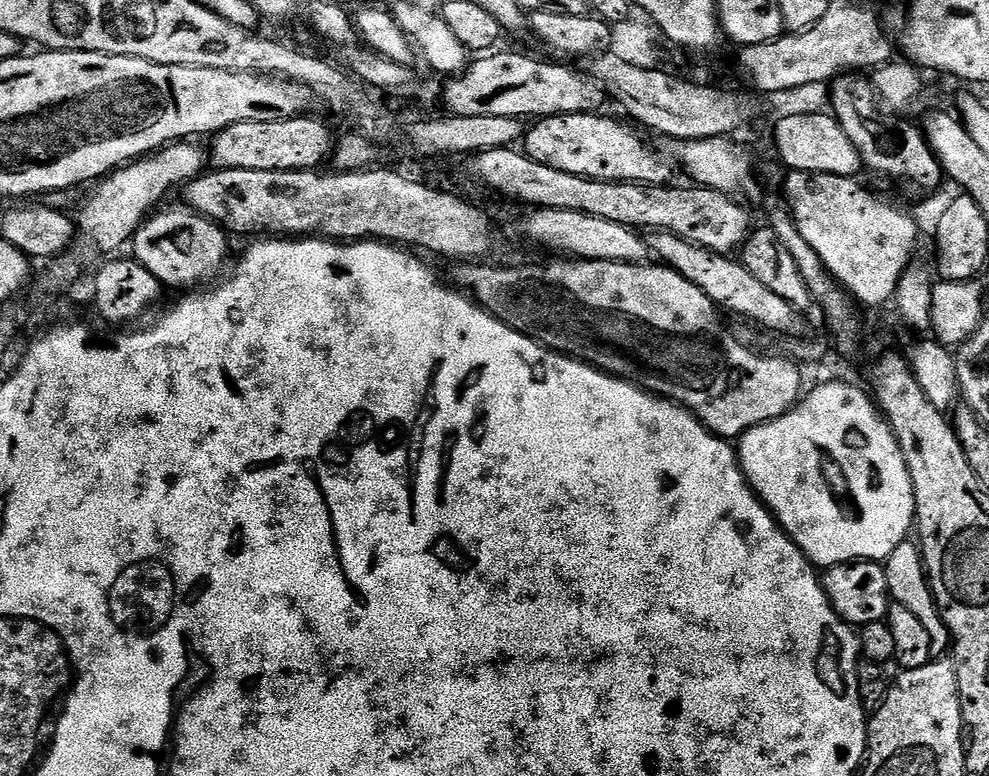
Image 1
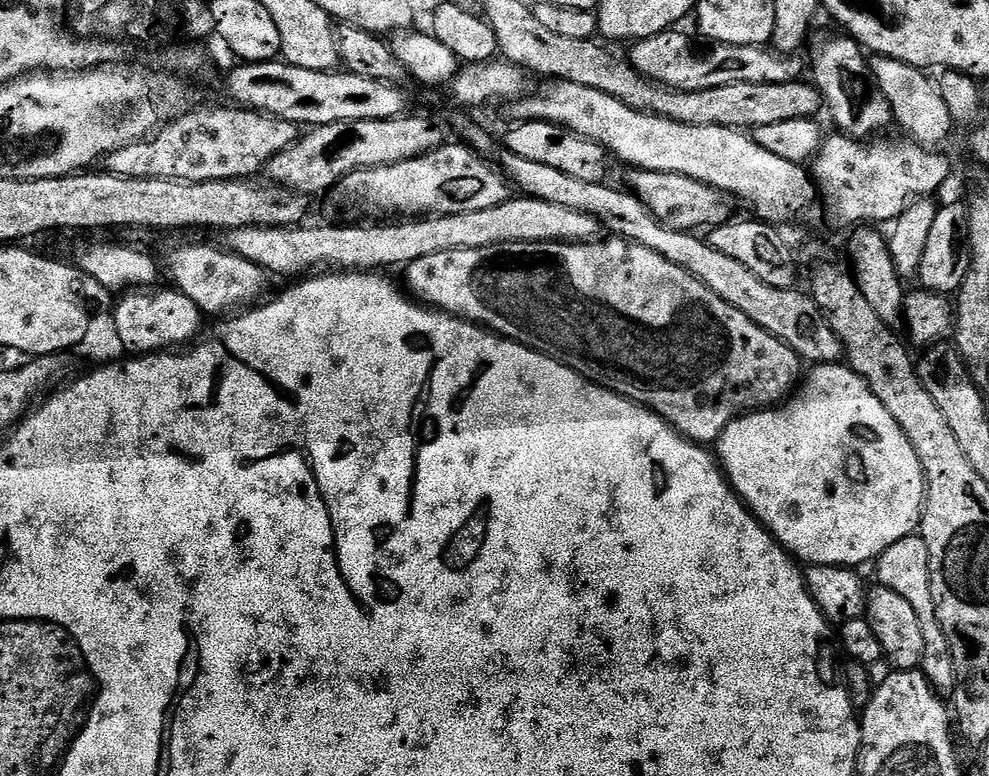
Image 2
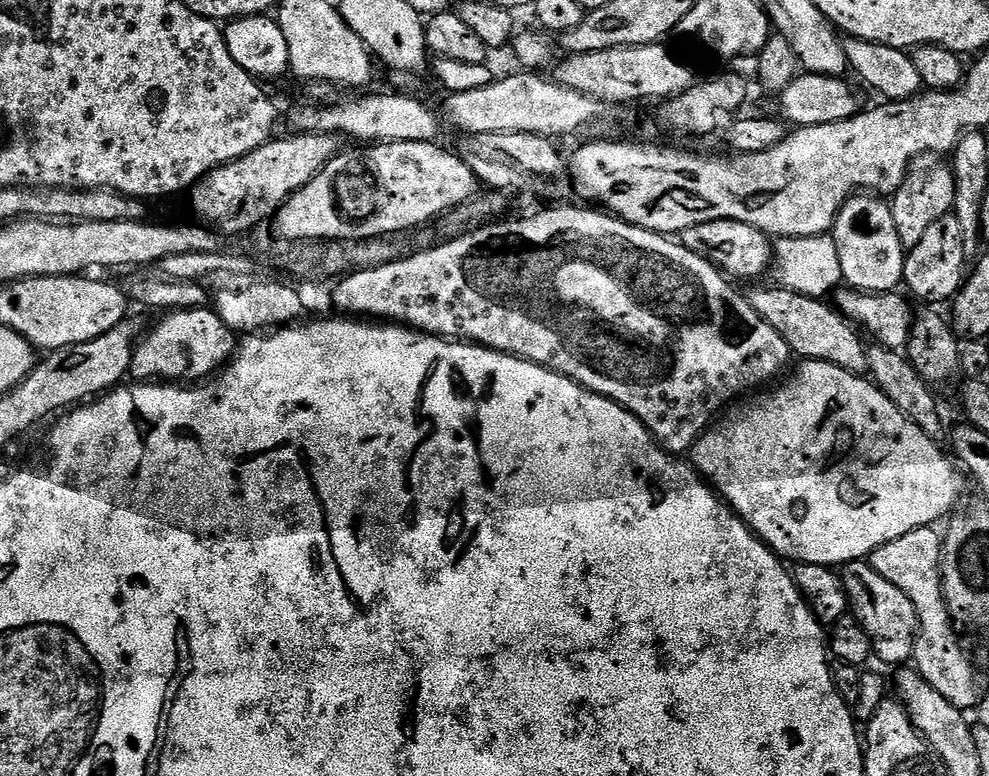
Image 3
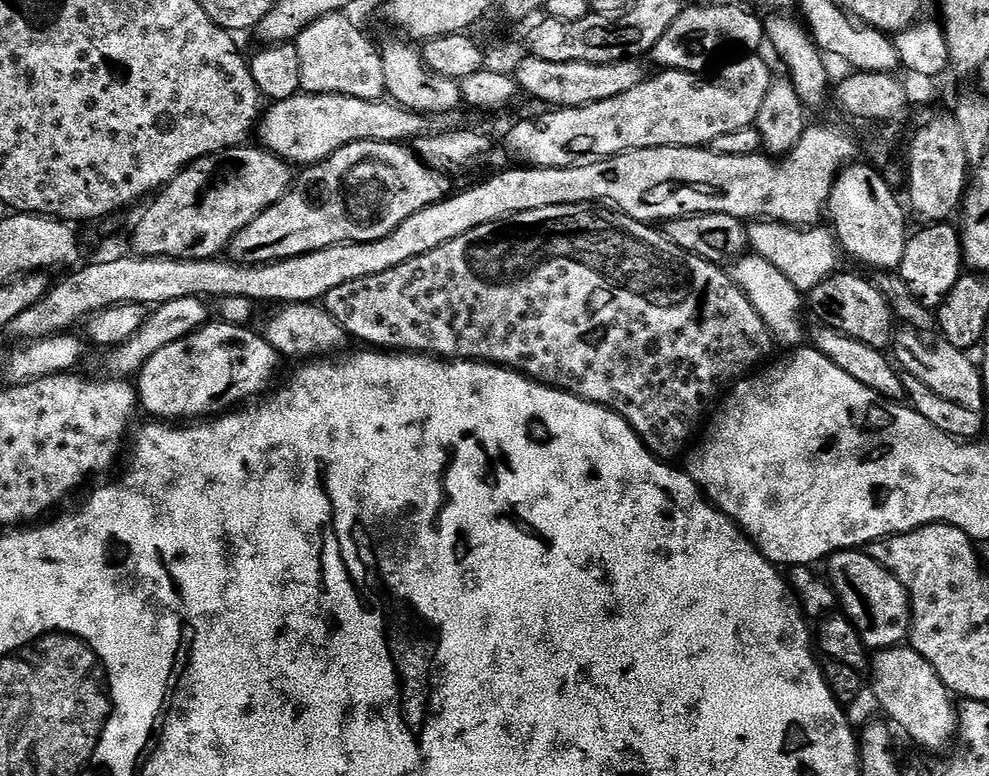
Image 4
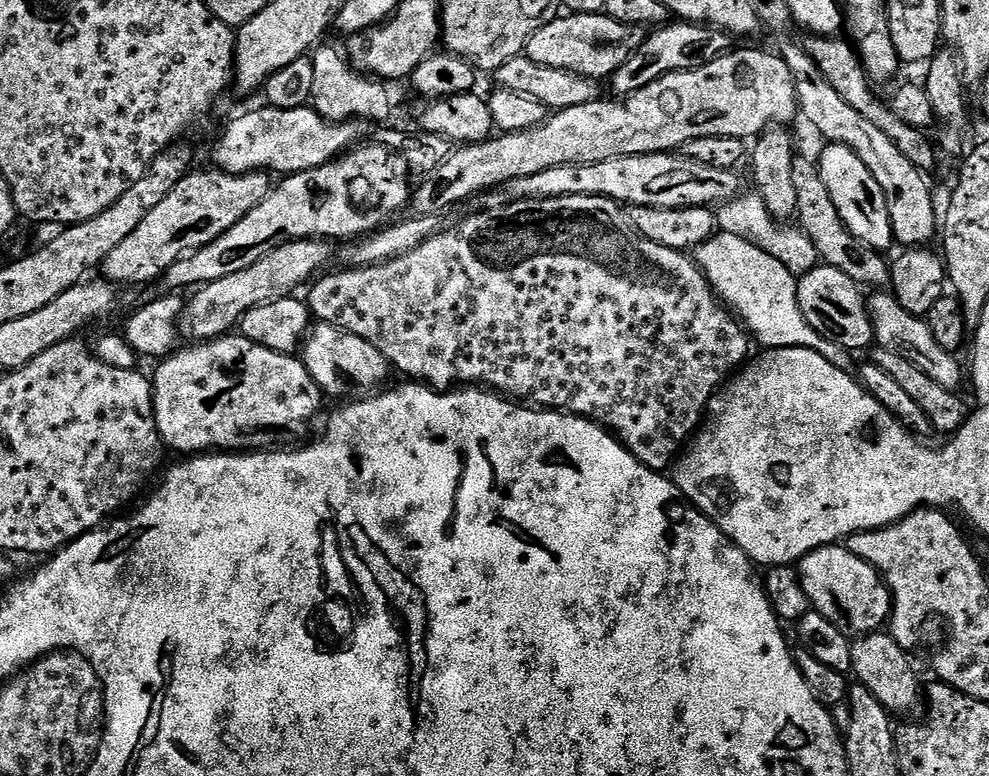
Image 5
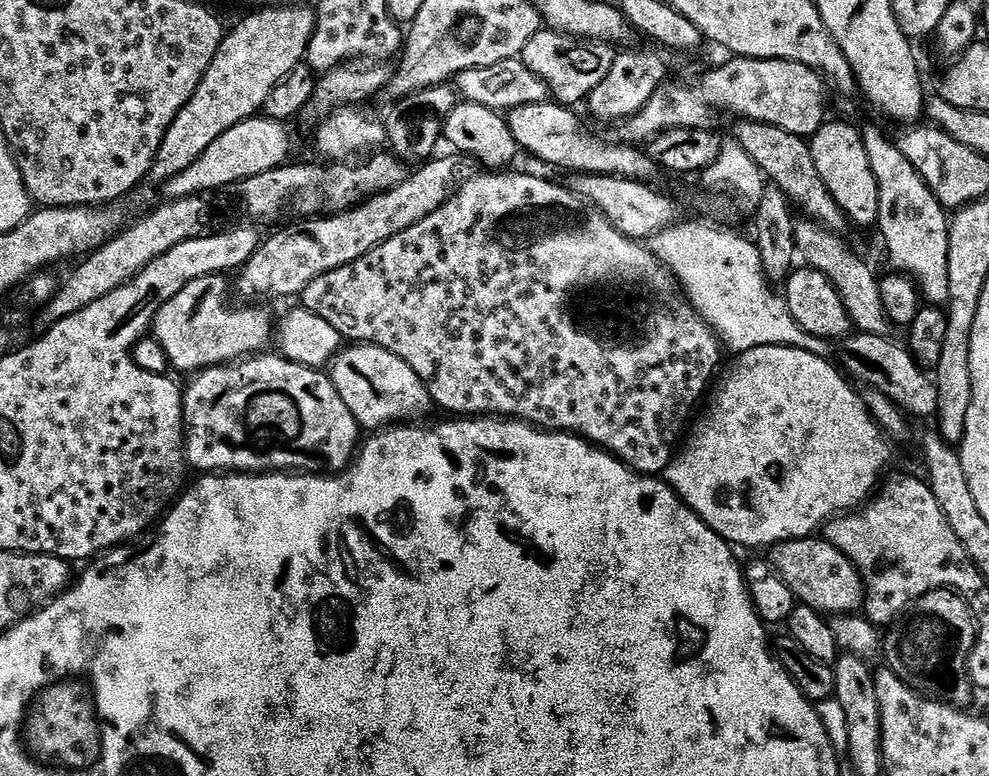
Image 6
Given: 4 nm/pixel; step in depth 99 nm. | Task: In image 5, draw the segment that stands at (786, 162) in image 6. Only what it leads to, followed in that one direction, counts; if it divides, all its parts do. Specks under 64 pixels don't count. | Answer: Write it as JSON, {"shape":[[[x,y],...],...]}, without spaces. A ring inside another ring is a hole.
{"shape":[[[803,154],[797,155],[794,162],[794,190],[798,194],[798,227],[814,244],[819,259],[834,270],[842,270],[846,278],[854,278],[854,282],[868,290],[884,290],[892,283],[892,270],[889,261],[884,261],[883,251],[866,246],[842,222],[842,214],[838,214],[838,206],[834,206],[834,198],[830,198],[830,190],[826,190],[826,182],[820,177],[820,166]]]}

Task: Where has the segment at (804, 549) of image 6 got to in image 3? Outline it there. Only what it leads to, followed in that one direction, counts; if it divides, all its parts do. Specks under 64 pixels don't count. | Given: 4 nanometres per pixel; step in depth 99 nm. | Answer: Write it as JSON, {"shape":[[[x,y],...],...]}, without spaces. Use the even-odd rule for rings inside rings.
{"shape":[[[867,559],[852,560],[839,569],[840,581],[848,595],[851,615],[866,630],[872,643],[875,659],[884,664],[904,666],[913,659],[916,651],[916,637],[920,623],[914,610],[914,602],[894,586],[886,582],[878,570],[874,570]]]}

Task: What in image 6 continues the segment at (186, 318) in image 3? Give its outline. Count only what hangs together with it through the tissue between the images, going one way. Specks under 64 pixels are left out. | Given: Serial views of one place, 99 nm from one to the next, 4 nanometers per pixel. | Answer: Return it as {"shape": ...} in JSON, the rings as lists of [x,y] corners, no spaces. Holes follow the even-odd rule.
{"shape":[[[257,354],[231,364],[216,364],[212,368],[204,368],[195,373],[192,380],[183,389],[184,393],[184,458],[189,469],[196,474],[212,474],[219,470],[224,474],[263,474],[265,472],[286,472],[289,474],[335,474],[343,472],[353,463],[362,443],[362,429],[360,423],[350,414],[346,402],[338,390],[334,390],[334,382],[327,371],[307,368],[295,364],[292,360],[285,360],[279,354]]]}

